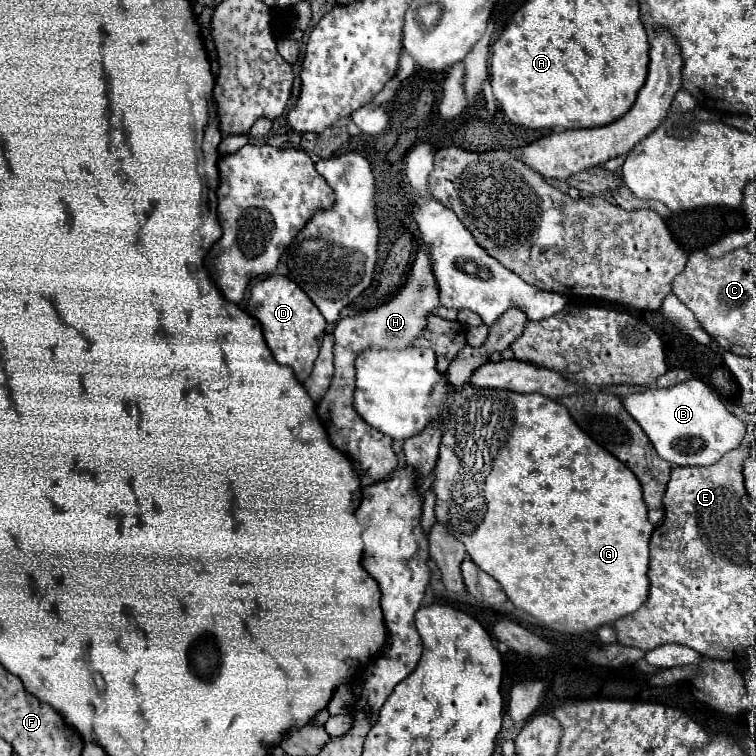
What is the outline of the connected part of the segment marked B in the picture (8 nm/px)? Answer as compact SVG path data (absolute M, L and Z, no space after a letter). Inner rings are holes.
M689 380L667 390L647 388L647 392L625 396L623 406L645 430L657 454L675 466L709 466L747 436L745 422L731 414L701 380Z

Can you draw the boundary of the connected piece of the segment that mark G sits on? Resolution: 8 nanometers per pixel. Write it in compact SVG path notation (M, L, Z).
M369 348L355 360L357 366L357 390L355 390L355 408L365 422L373 428L389 434L395 440L407 440L413 434L421 434L429 422L441 422L441 446L437 466L433 470L435 478L431 482L431 490L435 492L435 516L437 520L459 540L465 544L471 560L489 576L493 576L509 600L541 620L547 628L563 632L563 634L581 634L587 630L595 630L603 624L615 622L617 618L627 616L637 610L649 594L649 538L653 532L653 524L647 518L647 506L643 502L641 484L635 474L617 458L613 458L603 446L593 442L579 426L569 418L569 410L561 402L555 402L543 394L519 394L507 390L477 390L471 382L465 386L449 386L449 380L443 372L437 370L437 358L429 348L405 348L405 350L375 350Z

